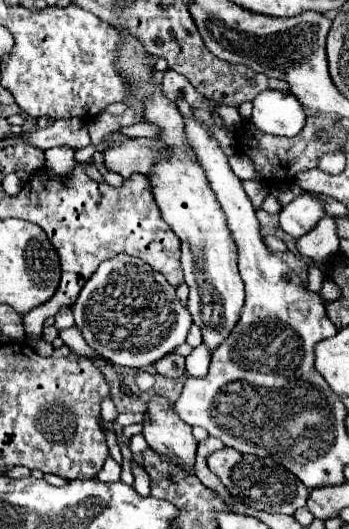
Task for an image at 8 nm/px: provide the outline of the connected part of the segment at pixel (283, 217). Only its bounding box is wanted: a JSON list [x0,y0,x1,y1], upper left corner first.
[279,193,325,239]

